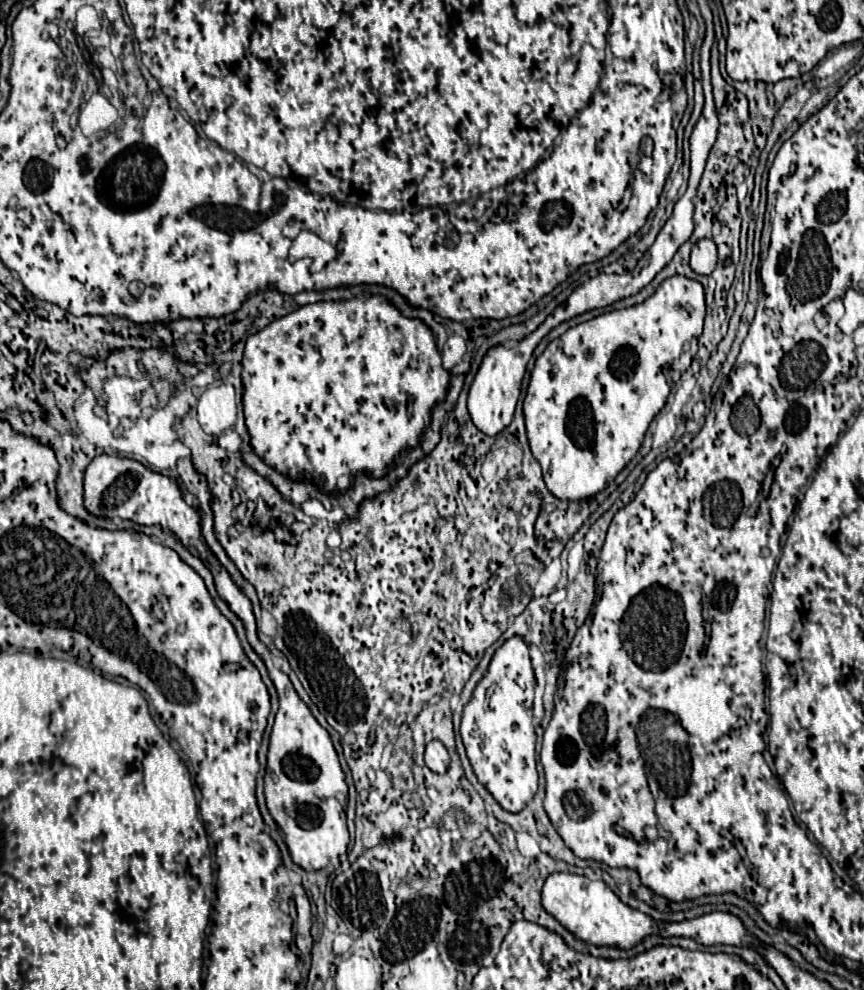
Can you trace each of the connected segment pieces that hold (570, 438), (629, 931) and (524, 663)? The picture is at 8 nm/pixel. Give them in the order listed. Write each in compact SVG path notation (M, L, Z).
M673 276L667 278L659 284L659 288L655 290L655 294L651 298L647 298L645 302L625 308L625 310L613 310L607 314L601 314L589 322L583 322L575 328L569 328L561 338L553 340L545 352L537 358L533 374L531 374L531 382L527 388L527 396L523 402L523 412L525 412L525 426L527 426L527 438L529 438L529 446L533 456L537 458L537 462L541 464L543 470L543 480L547 484L547 490L557 496L559 500L585 500L585 498L593 498L597 492L605 490L615 476L629 464L629 460L637 454L637 450L641 448L643 436L651 424L651 420L655 418L655 414L665 406L665 400L671 392L671 386L681 378L681 374L691 366L691 360L697 352L697 338L701 336L705 318L705 293L703 286L695 280L689 280L685 276Z
M551 874L545 880L543 886L543 908L559 922L573 932L579 940L585 940L585 944L613 944L617 948L633 948L633 944L639 944L643 938L651 934L661 934L659 922L651 920L649 916L641 914L639 910L629 908L623 904L601 880L589 880L585 876L577 874Z
M515 636L495 652L485 678L477 684L471 702L463 710L461 738L473 772L507 812L521 812L537 794L535 728L531 712L533 688L535 676L529 646Z

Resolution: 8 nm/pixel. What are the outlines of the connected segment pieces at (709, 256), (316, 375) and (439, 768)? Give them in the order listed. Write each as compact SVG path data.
M699 240L693 244L691 248L691 270L695 274L705 274L709 276L713 270L715 270L715 264L717 264L717 248L713 244L713 240Z
M357 296L357 298L351 298L351 300L315 302L315 304L301 306L301 308L297 308L295 312L289 312L287 316L283 316L283 318L279 318L279 320L273 320L273 324L265 326L265 328L259 330L257 334L249 336L247 346L245 346L245 354L243 354L243 372L241 372L241 382L243 382L243 414L245 414L245 426L247 426L247 432L249 432L249 446L253 448L253 452L255 452L255 454L265 462L265 464L269 464L271 468L275 468L277 472L281 472L281 474L285 474L285 476L293 476L293 480L295 480L295 476L309 476L309 478L317 484L317 488L319 488L323 494L335 496L335 494L339 492L339 488L337 488L337 476L351 476L351 480L353 480L359 472L365 472L365 474L371 476L371 478L383 478L383 476L393 468L393 464L395 464L395 460L399 458L401 452L419 446L419 440L421 440L423 428L427 426L429 416L431 416L429 410L431 410L435 404L439 404L441 400L445 400L445 396L447 396L447 388L449 388L449 370L443 368L443 364L441 364L441 354L437 352L435 336L433 336L431 328L429 328L425 322L421 322L421 320L417 320L417 318L405 318L405 316L403 316L403 314L401 314L401 312L399 312L399 310L397 310L397 308L395 308L395 306L385 298L385 296Z
M433 740L433 742L427 744L427 748L425 748L425 764L437 774L445 774L447 772L449 754L447 754L447 748L439 740Z

